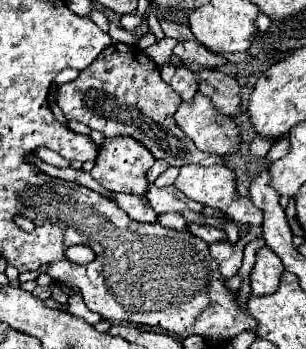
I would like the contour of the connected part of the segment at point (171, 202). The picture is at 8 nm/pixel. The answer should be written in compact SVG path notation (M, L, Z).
M151 184L149 192L145 194L145 198L149 200L151 208L157 214L165 214L165 212L181 212L181 210L195 210L195 212L203 212L203 204L187 198L183 192L179 192L175 186L167 186L167 188L157 188Z

